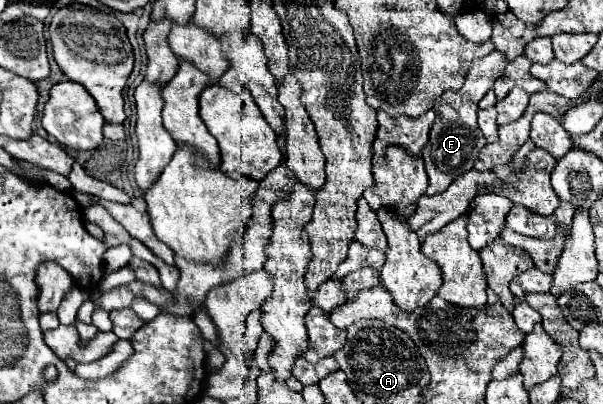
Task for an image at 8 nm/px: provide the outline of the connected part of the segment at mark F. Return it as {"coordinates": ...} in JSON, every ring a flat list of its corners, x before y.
{"coordinates":[[496,50,480,60,474,60,462,90,458,90,458,92,448,90,446,94,442,94,442,98,436,100,436,104,434,104,436,120,430,130,430,140,420,154,424,160,424,166,426,166,428,178,430,178,430,186,426,192,428,196,444,192,458,174,472,170,480,150,486,146,486,140,482,138,482,132,478,130,478,124,476,124,478,102,494,86,494,82,502,76,502,70,506,68,506,64,508,64,506,56,498,54]]}

